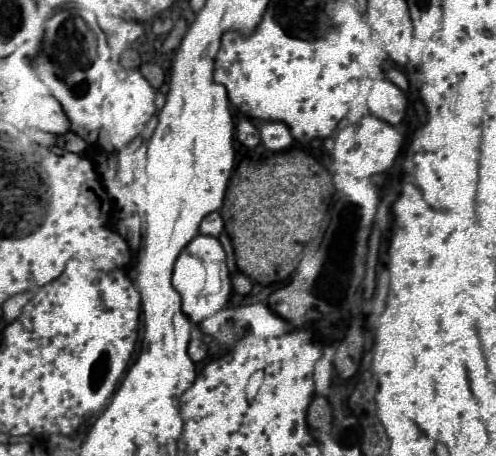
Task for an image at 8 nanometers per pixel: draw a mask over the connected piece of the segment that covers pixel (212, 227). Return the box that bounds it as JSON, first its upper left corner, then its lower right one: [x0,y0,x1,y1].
[200,212,224,236]

